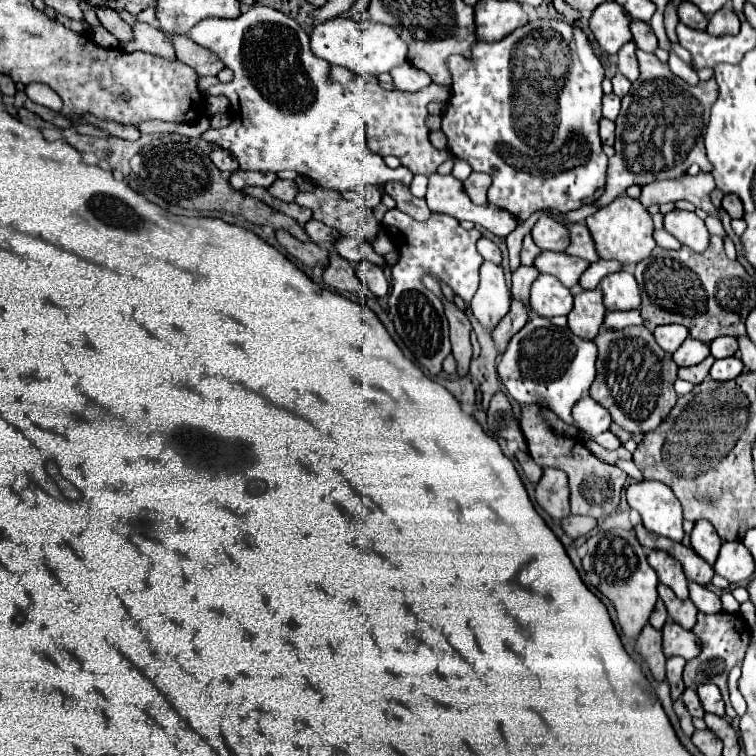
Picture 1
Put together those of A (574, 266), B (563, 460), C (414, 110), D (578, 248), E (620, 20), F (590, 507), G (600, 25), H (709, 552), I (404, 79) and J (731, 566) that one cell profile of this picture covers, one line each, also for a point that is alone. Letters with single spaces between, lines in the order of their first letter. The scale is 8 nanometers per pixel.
A
B F
C
D
E G
H
I
J

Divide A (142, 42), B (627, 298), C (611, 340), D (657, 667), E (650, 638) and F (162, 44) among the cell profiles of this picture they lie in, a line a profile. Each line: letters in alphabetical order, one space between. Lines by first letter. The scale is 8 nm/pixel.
A F
B
C
D E

